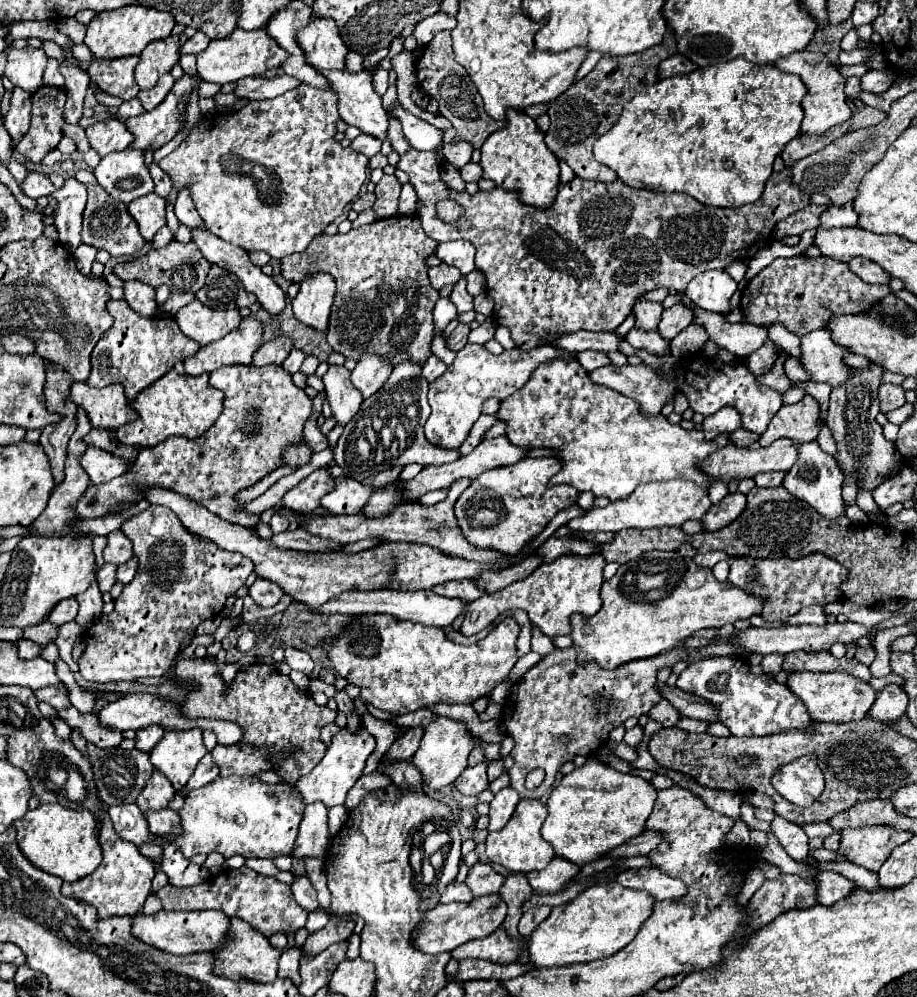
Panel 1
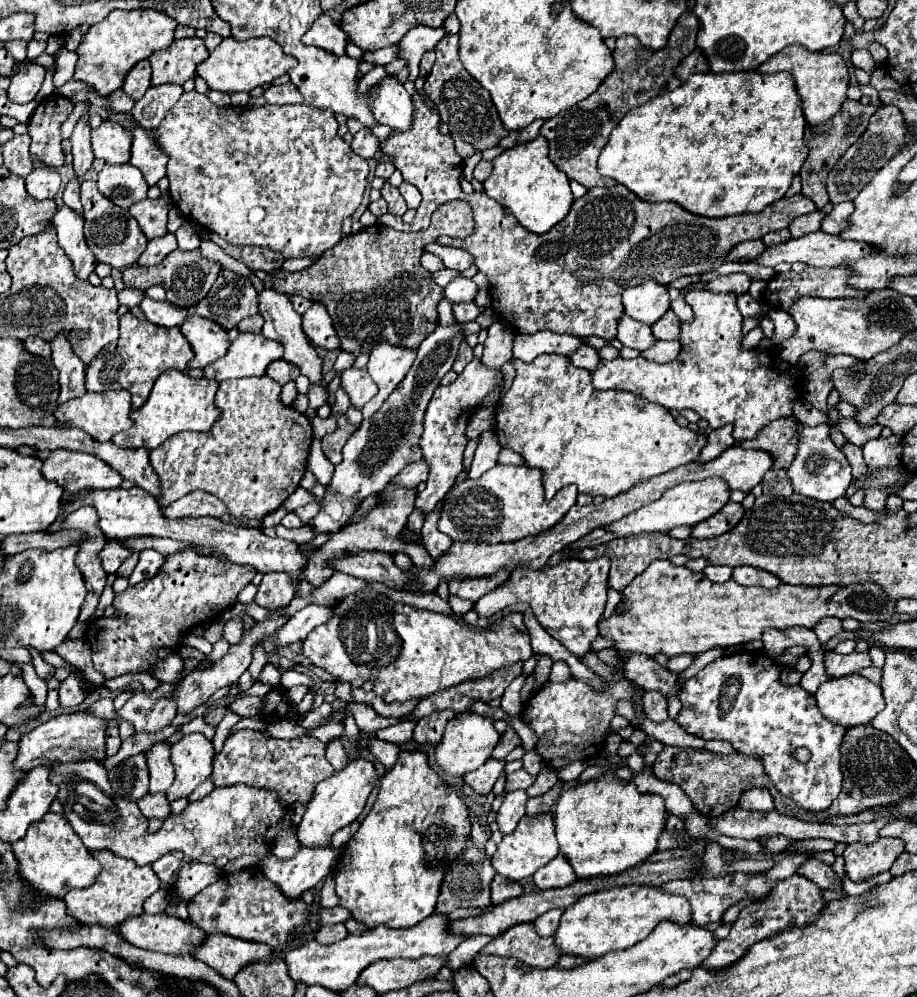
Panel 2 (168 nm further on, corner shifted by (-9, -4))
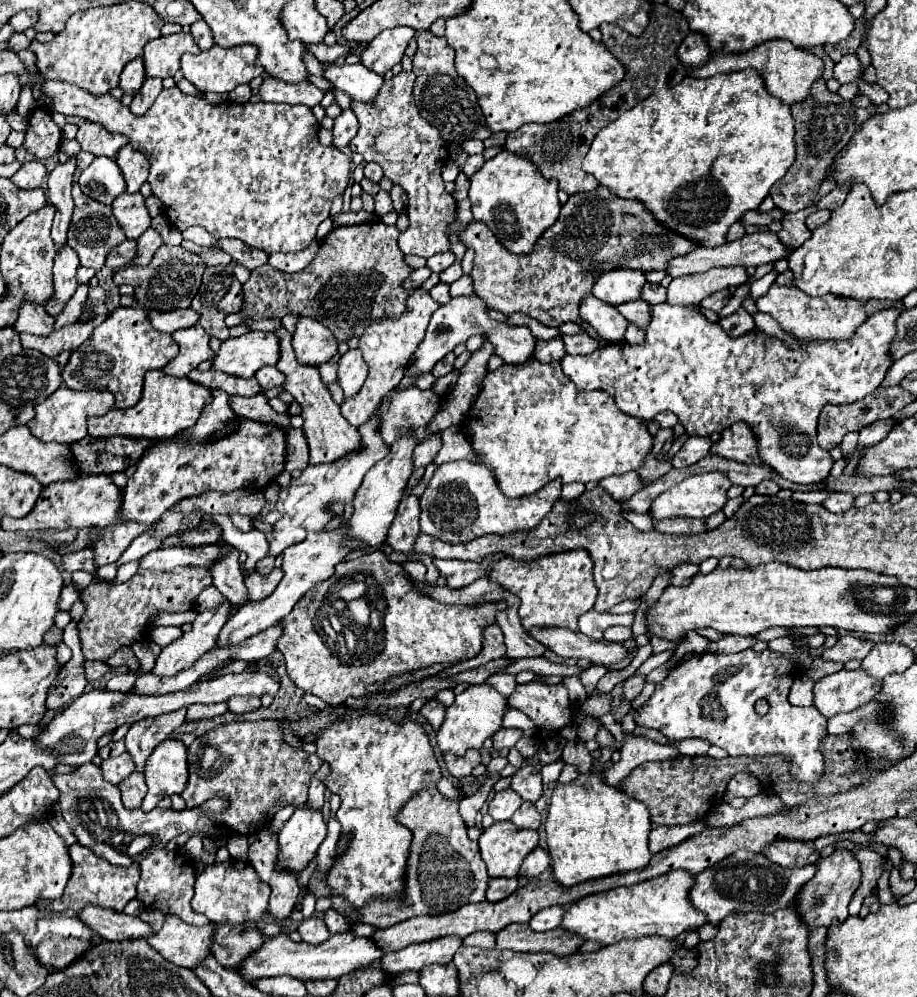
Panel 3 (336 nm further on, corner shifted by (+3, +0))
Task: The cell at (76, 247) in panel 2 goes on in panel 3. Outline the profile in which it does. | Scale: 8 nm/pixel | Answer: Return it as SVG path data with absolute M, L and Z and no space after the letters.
M66 245L66 249L62 249L56 259L54 259L54 289L56 289L56 297L52 297L52 301L48 301L48 305L44 307L48 315L58 317L64 309L64 305L68 303L68 299L74 295L78 283L76 283L76 269L80 267L80 261L76 257L76 253Z

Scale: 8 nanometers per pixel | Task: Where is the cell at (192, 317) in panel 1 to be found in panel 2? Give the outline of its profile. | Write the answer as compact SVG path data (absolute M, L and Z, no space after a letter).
M190 315L180 329L194 351L194 359L188 363L188 369L202 369L210 365L212 361L224 357L228 347L232 345L232 341L228 339L228 331L222 325L216 325L214 321L198 315Z

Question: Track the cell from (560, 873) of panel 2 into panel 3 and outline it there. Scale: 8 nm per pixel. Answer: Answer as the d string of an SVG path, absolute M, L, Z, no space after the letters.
M536 847L536 849L534 849L532 853L528 853L528 857L524 859L524 863L522 863L522 867L520 867L520 877L528 877L528 879L538 877L540 873L546 871L548 863L550 863L548 853L546 853L542 847Z

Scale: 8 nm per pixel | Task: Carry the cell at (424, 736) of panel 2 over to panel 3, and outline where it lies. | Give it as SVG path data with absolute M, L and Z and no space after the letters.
M432 699L432 701L428 701L428 703L420 709L420 713L422 713L422 715L428 719L428 723L438 731L438 729L440 729L440 725L442 725L442 721L444 721L446 707L444 707L440 701Z

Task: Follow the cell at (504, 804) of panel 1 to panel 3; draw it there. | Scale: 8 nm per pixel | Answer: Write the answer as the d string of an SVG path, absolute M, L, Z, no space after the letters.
M506 789L494 795L494 799L488 803L488 813L494 817L494 821L508 821L520 805L522 805L520 795L512 789Z

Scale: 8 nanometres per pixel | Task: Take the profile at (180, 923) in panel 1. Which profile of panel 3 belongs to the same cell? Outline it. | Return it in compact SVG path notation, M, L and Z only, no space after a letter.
M86 905L76 915L84 925L92 929L92 933L96 933L106 941L124 941L124 939L138 939L152 935L150 927L142 919L126 913L116 913L112 909Z

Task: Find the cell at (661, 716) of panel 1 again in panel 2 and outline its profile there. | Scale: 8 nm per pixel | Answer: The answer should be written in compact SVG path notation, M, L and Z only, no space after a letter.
M646 691L644 693L644 713L654 723L666 721L668 719L668 701L666 701L666 697L660 695L660 693Z

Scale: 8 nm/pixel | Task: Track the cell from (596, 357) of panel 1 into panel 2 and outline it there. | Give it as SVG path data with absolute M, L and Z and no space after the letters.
M584 345L584 347L580 347L574 355L570 355L570 361L572 361L576 367L584 367L584 369L592 371L592 369L596 369L596 365L600 363L600 355L598 355L598 349Z

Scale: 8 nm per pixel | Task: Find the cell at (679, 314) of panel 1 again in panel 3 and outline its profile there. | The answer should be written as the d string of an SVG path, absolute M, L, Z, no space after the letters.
M636 299L636 301L626 301L626 305L618 305L616 307L618 313L628 321L628 323L634 323L642 329L646 329L646 325L650 323L650 305L644 301L644 299Z

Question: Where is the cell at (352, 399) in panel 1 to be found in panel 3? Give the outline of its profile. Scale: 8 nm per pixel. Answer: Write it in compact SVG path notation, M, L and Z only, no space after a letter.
M350 349L348 353L344 353L338 361L338 383L344 389L346 397L354 397L360 387L364 385L364 379L368 375L366 363L362 359L360 349Z

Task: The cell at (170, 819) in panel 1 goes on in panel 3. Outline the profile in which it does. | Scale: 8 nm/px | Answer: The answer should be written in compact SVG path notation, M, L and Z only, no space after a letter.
M132 773L132 777L126 777L120 785L118 785L120 793L122 793L122 803L128 809L136 809L140 807L144 795L146 795L146 781L144 781L144 773Z

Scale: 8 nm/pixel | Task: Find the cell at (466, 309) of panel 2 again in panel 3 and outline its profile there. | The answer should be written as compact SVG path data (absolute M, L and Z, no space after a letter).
M438 283L438 285L434 285L432 289L430 289L430 295L432 295L432 299L436 299L440 305L444 305L444 303L448 303L450 301L450 295L448 295L448 289L450 289L450 285L448 283Z

